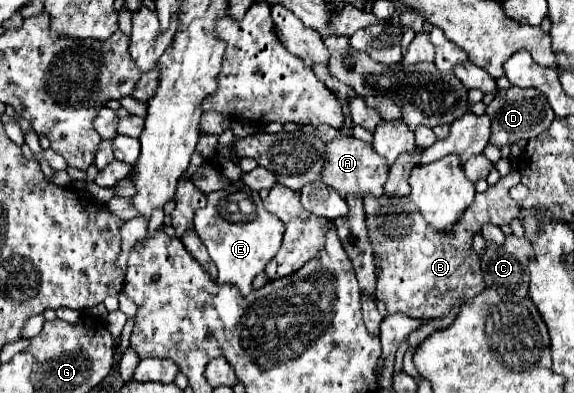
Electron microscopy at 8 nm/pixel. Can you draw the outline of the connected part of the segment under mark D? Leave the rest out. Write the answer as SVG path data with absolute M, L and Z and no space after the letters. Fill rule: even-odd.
M511 86L507 90L499 90L495 100L487 104L487 112L491 118L491 138L489 144L501 148L501 146L511 146L517 140L529 140L531 136L537 136L539 132L547 130L551 120L555 118L547 98L535 90L535 88L519 88Z

